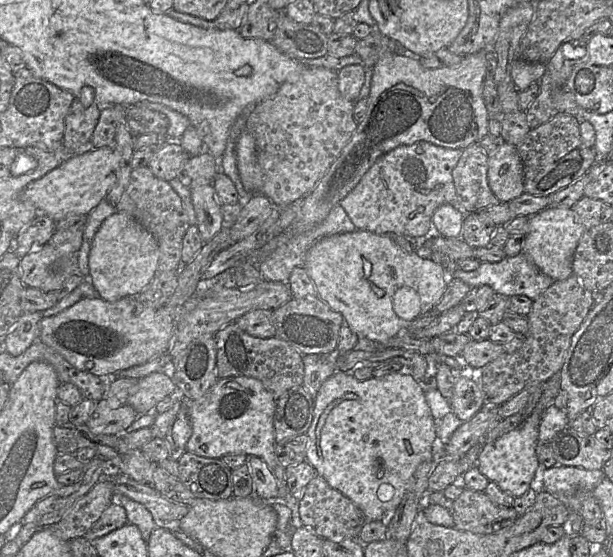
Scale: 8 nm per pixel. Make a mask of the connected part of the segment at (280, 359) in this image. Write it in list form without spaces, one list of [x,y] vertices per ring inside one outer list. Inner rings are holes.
[[[236,323],[228,324],[216,332],[214,339],[219,379],[235,376],[256,378],[272,393],[275,400],[290,388],[303,384],[303,355],[287,342],[277,337],[253,337],[241,330]]]

